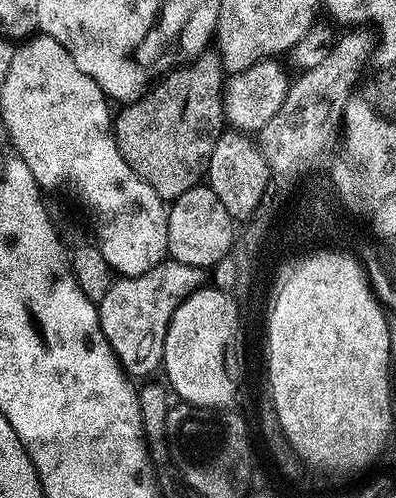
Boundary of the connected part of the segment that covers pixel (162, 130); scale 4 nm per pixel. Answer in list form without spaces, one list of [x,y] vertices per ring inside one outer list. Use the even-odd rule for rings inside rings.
[[[205,51],[187,60],[179,69],[171,68],[166,78],[157,85],[151,84],[137,101],[125,106],[122,114],[113,118],[114,138],[120,147],[120,155],[160,195],[163,201],[173,203],[184,191],[195,189],[207,176],[210,156],[216,147],[218,137],[224,132],[224,86],[228,73],[222,64],[221,56],[214,51]]]

